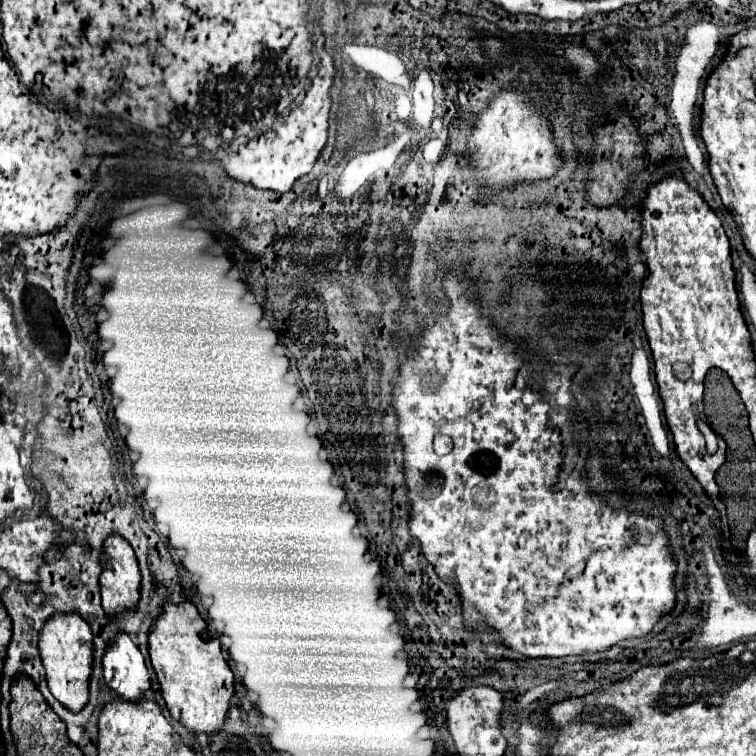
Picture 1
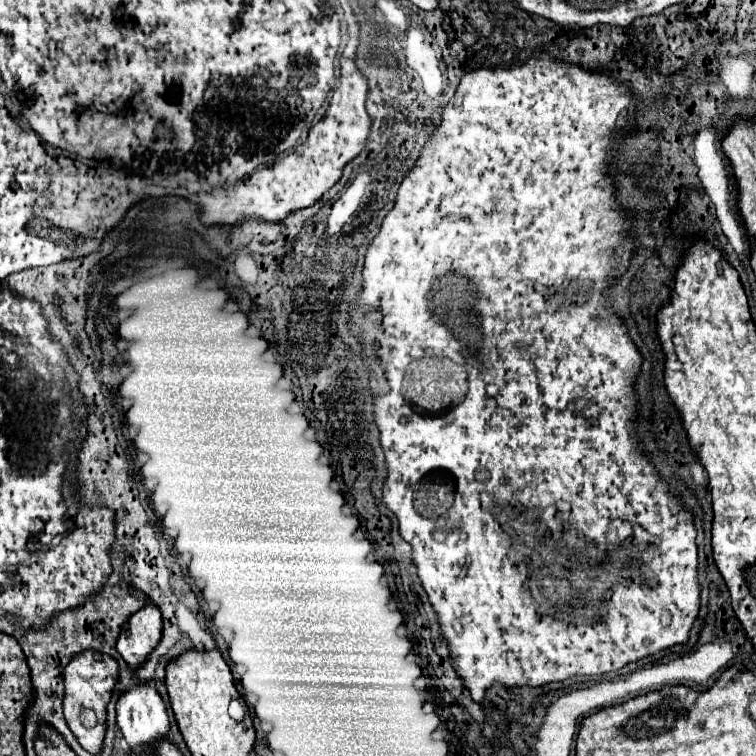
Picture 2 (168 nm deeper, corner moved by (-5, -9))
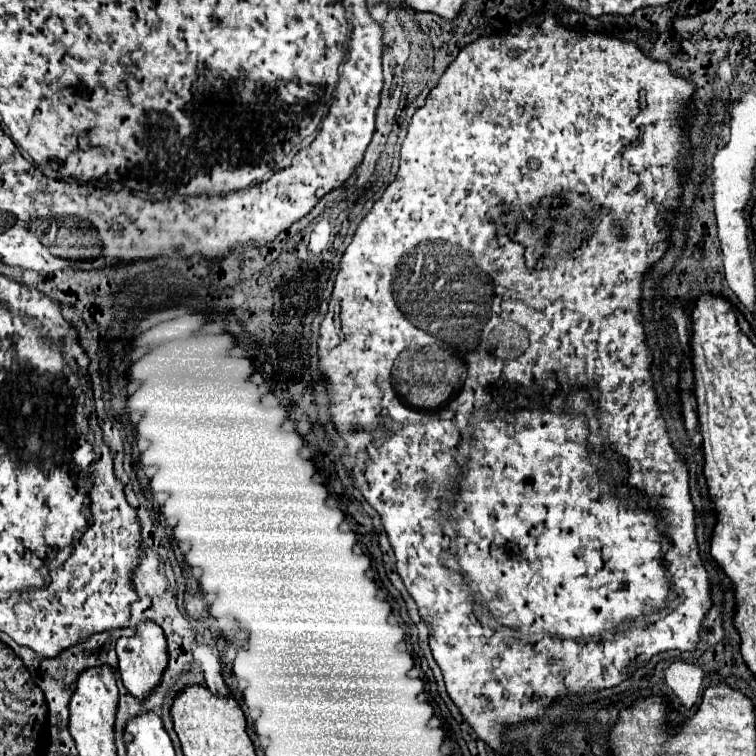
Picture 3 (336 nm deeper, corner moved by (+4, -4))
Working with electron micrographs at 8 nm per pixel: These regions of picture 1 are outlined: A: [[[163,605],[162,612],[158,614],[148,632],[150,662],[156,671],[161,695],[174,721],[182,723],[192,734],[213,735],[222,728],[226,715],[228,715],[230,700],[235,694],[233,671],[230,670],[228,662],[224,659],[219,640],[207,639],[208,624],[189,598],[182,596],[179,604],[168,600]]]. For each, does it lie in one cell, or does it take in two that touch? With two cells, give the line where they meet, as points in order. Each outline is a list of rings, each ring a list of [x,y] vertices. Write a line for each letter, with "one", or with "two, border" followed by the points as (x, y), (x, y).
A: one

